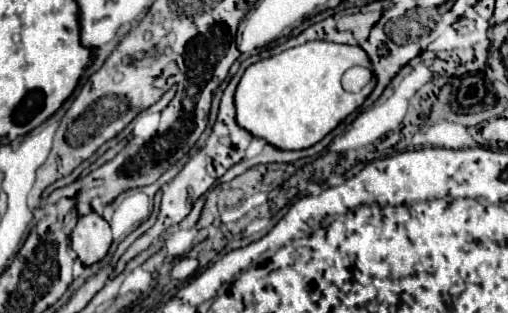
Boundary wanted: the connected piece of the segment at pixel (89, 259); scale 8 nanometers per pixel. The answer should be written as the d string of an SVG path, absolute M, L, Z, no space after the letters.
M91 212L89 216L81 216L71 234L71 248L77 252L83 266L91 266L105 258L111 246L111 228L107 220L99 214Z

